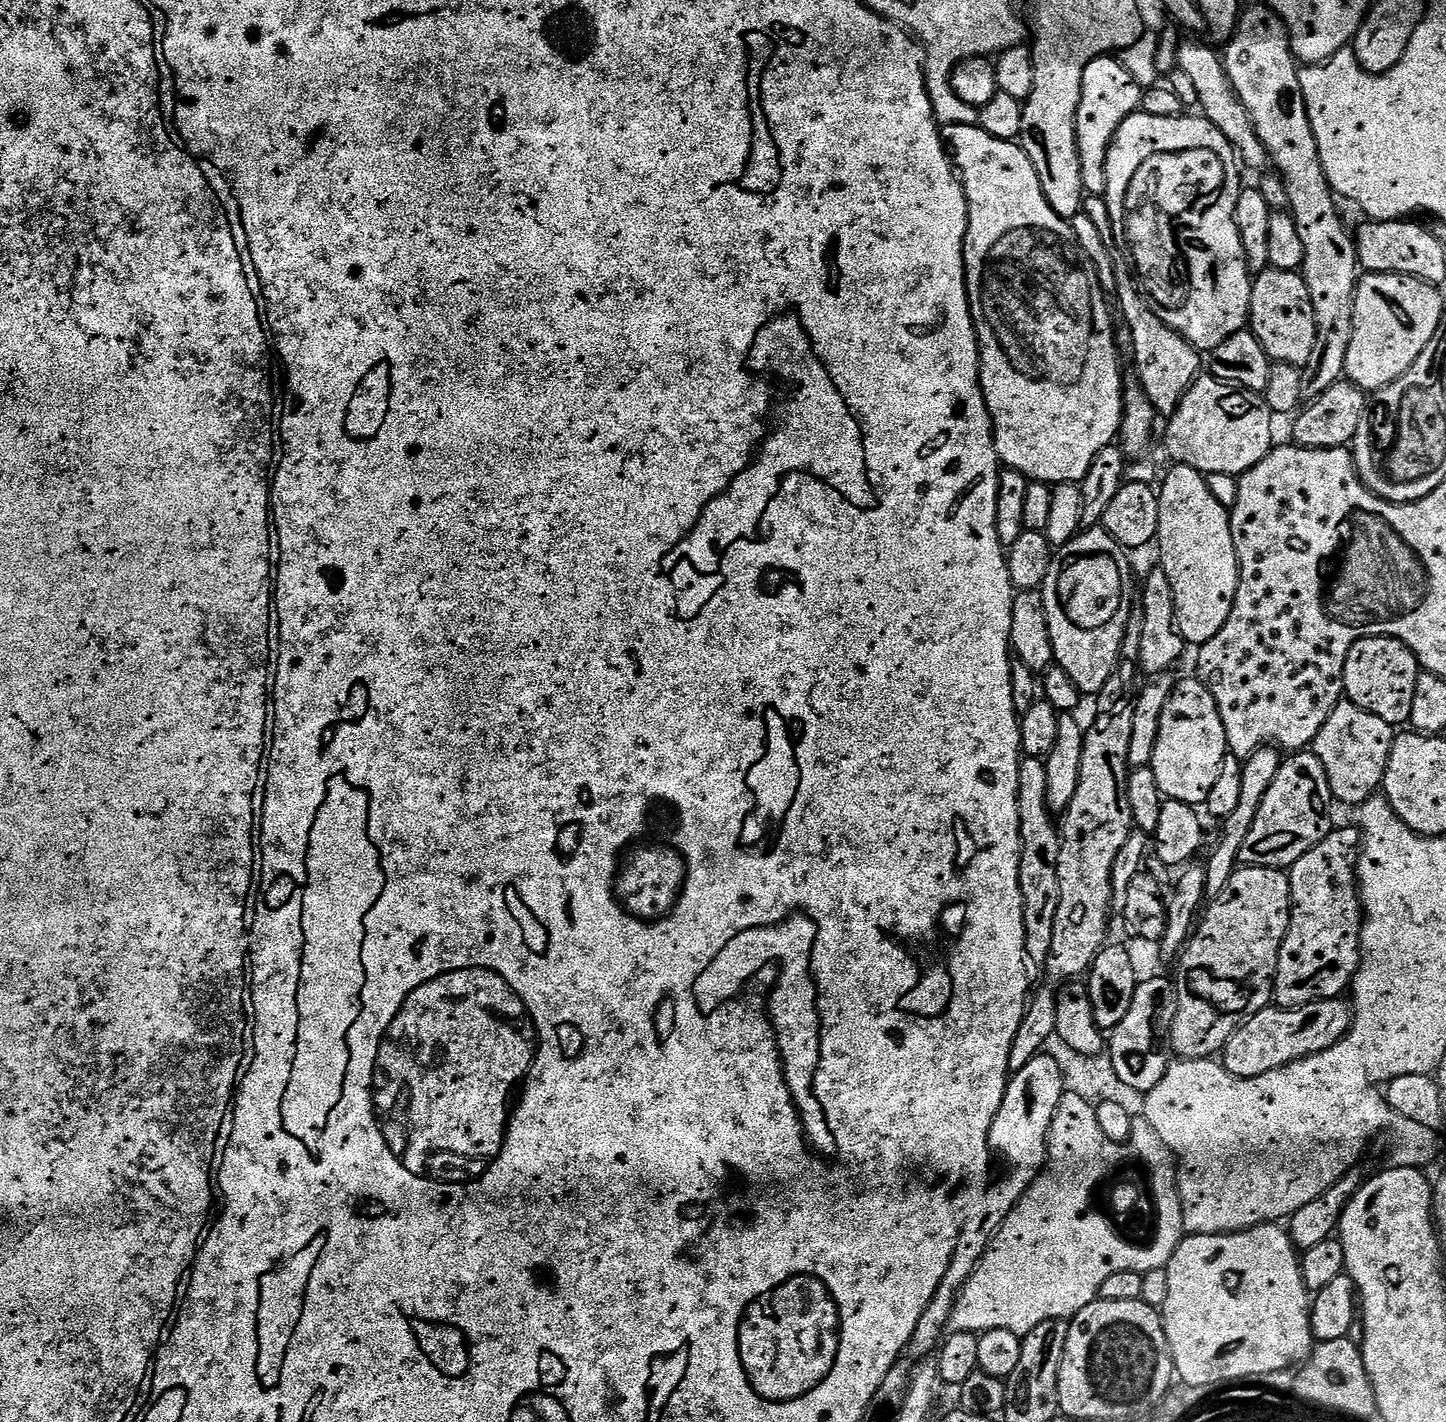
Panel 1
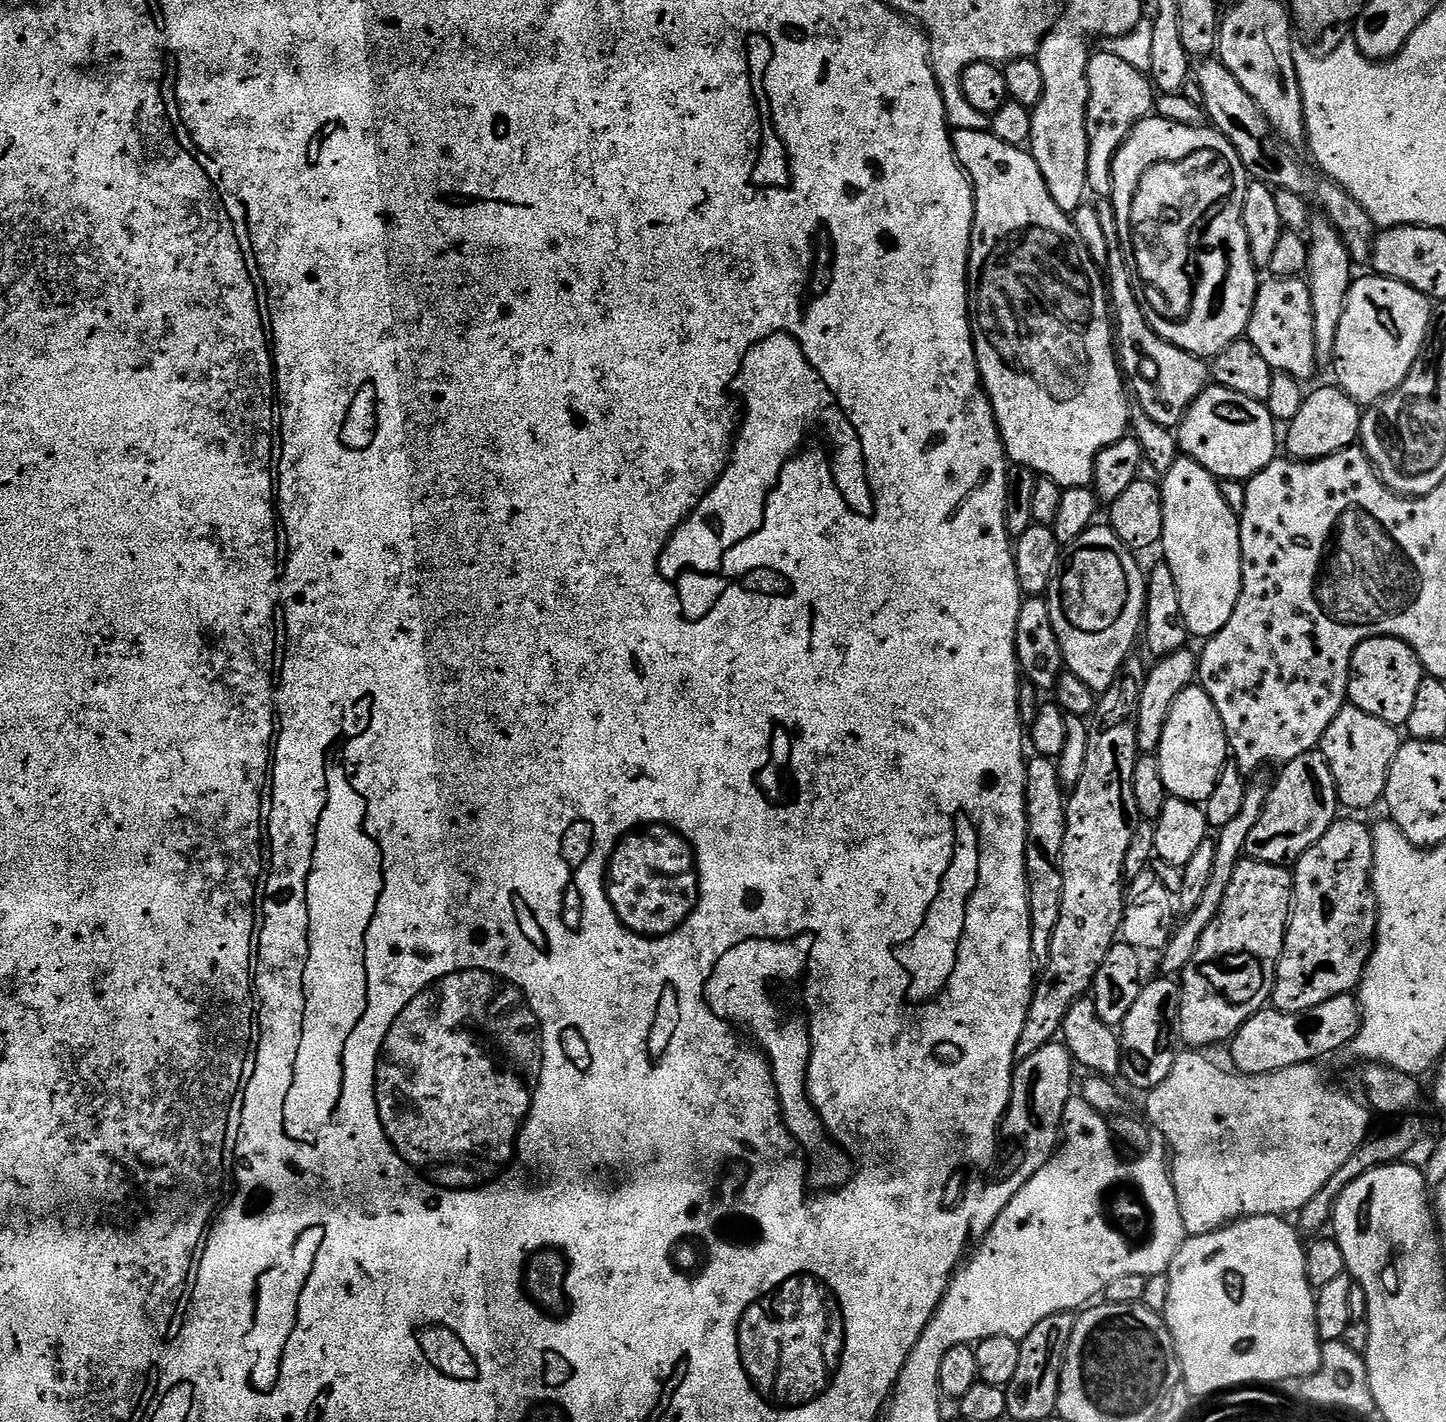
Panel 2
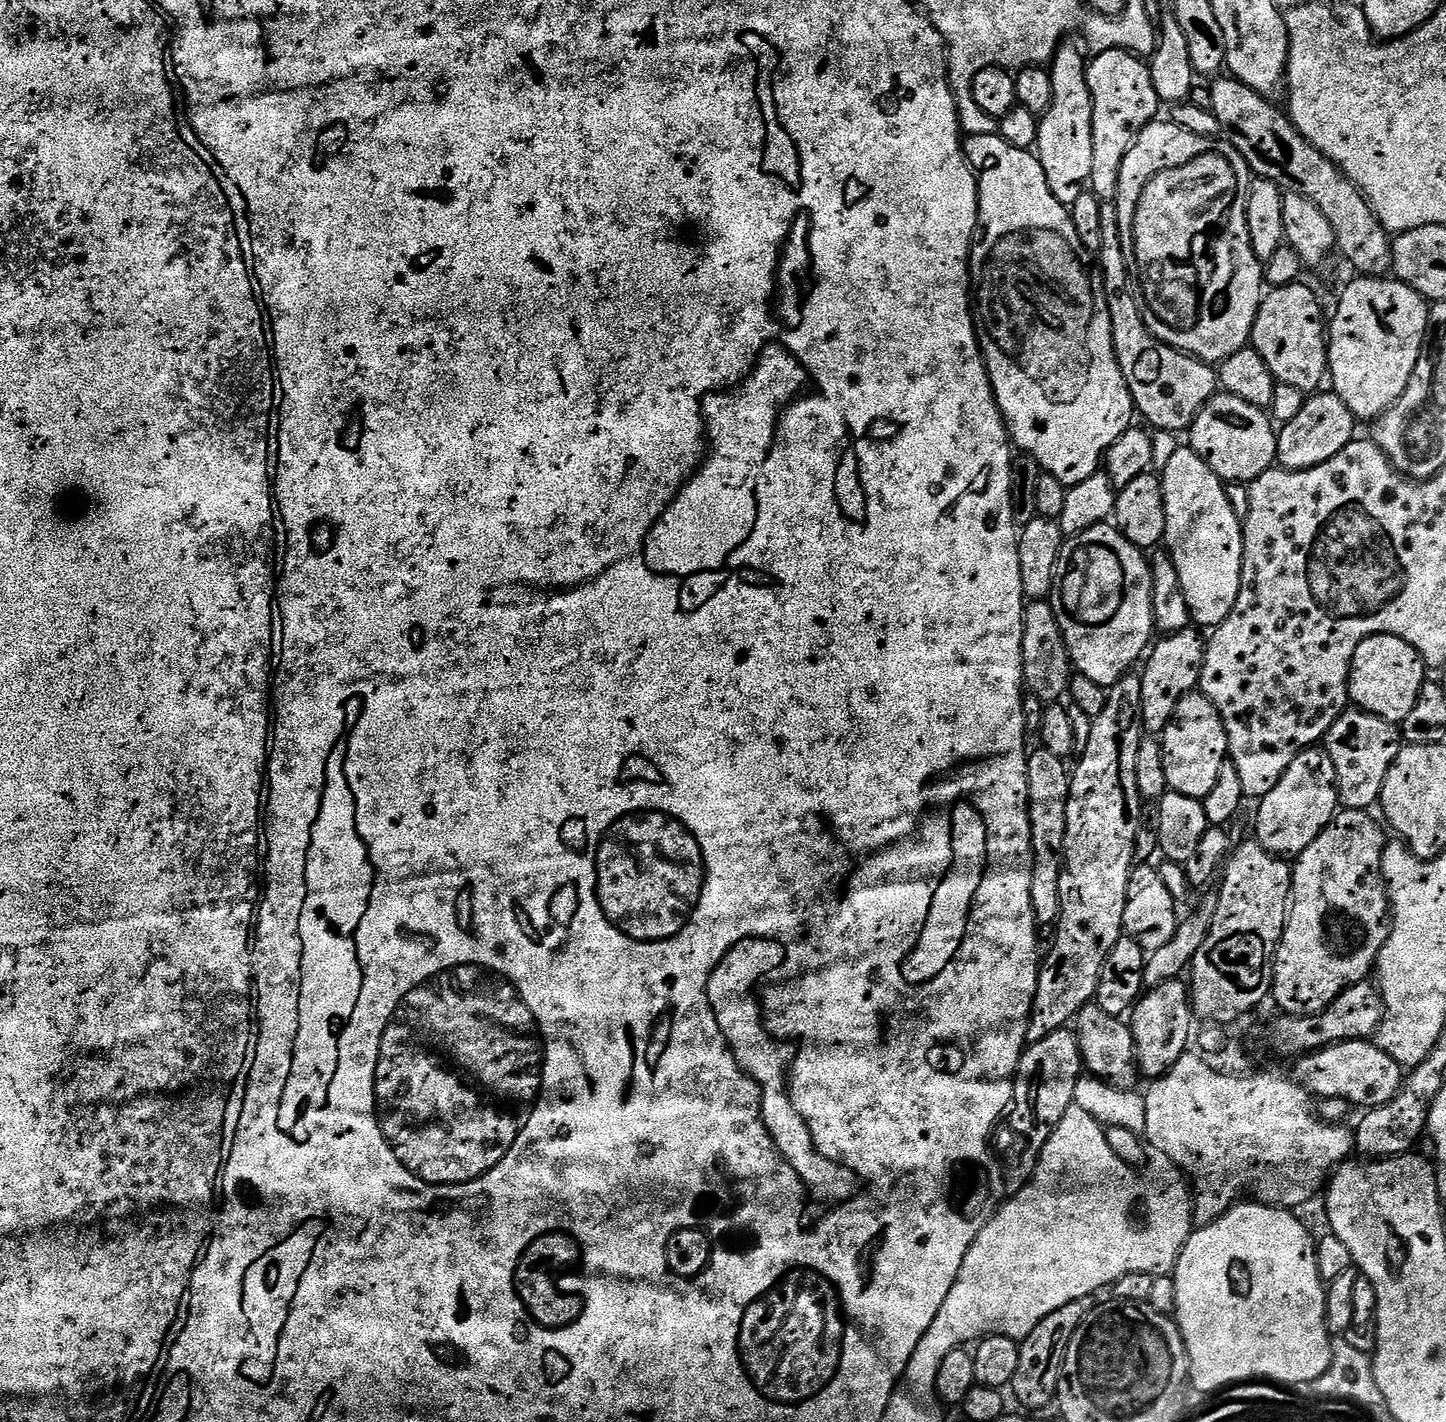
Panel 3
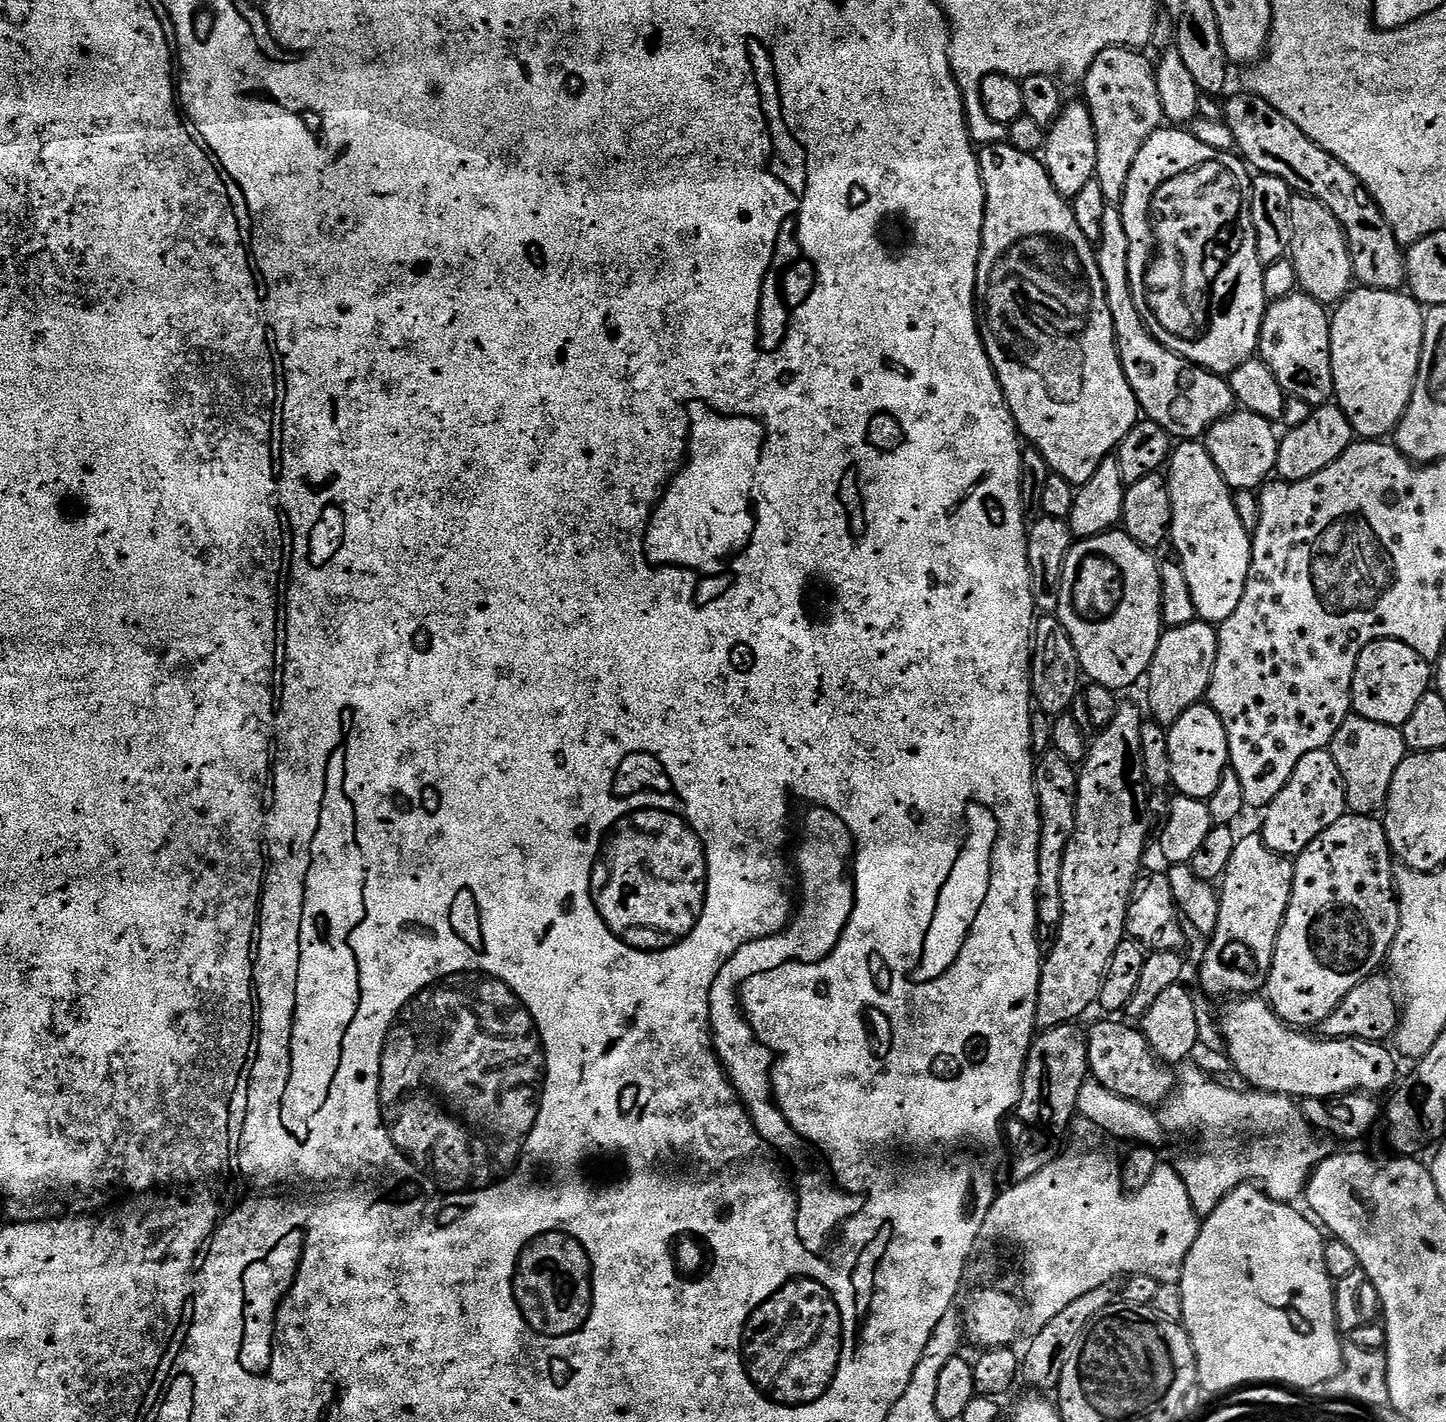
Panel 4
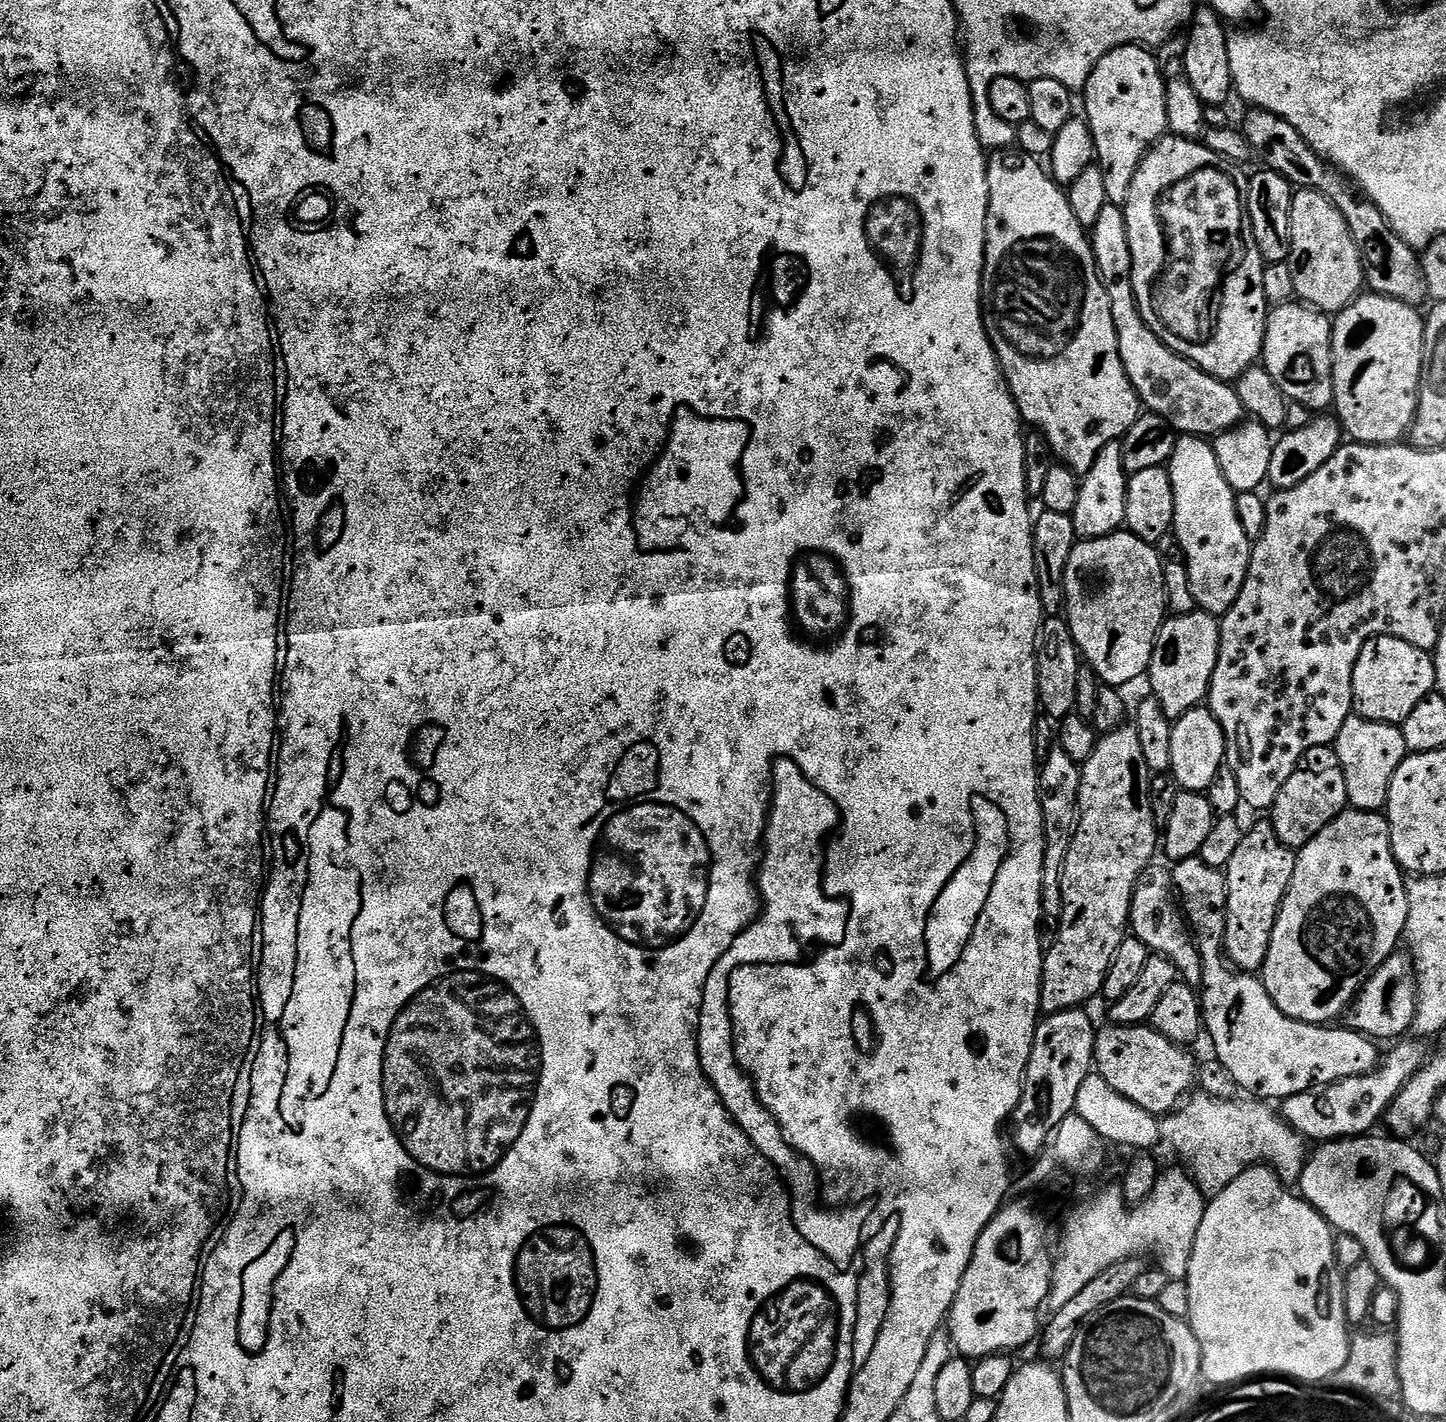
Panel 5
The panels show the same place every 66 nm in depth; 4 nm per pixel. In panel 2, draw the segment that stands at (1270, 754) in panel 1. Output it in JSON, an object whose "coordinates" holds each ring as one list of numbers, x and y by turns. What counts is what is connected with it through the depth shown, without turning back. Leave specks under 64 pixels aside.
{"coordinates":[[1249,783,1244,794,1242,810,1238,810,1238,818,1234,818,1234,822,1226,822,1226,826,1219,829,1218,835,1215,837,1214,871,1210,874,1210,882,1206,886,1206,890,1202,890,1202,899,1198,901,1198,906,1194,906,1194,910,1187,912,1183,919,1175,925,1167,946,1159,953,1160,968,1164,971,1161,973,1165,977,1179,977,1183,973,1184,967,1190,962,1190,958,1194,958,1194,950,1198,950,1202,934,1206,934,1206,926,1210,926,1210,922,1214,922,1214,918,1222,906,1222,898,1226,898,1230,878,1234,878,1234,870,1244,856,1246,838,1250,838,1250,830,1254,830,1254,826,1262,814,1264,803,1268,801,1268,793,1267,787,1263,788,1260,784]]}

